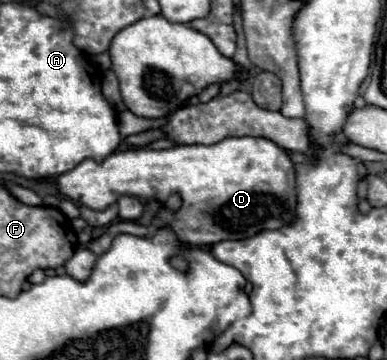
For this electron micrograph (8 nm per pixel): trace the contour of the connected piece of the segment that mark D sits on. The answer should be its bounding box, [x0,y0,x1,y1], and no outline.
[59,137,297,245]

